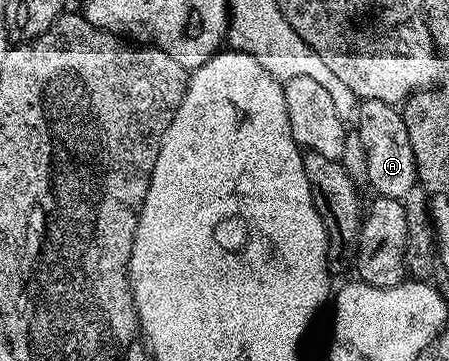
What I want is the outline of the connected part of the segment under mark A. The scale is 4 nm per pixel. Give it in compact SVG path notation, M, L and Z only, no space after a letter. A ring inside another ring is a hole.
M379 99L362 100L355 114L355 130L363 139L364 150L367 151L368 188L379 197L390 197L401 201L411 189L418 184L415 151L411 151L411 139L407 135L407 123L404 112L398 106L388 105Z

